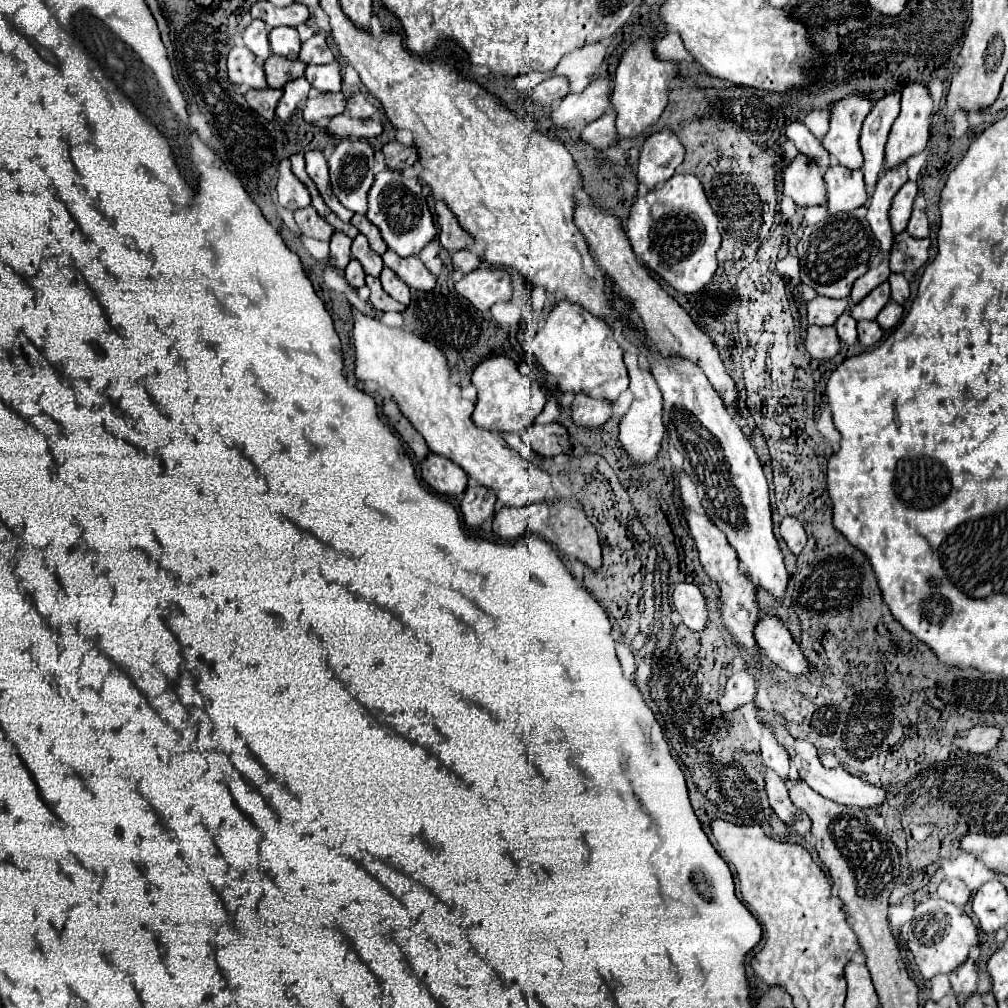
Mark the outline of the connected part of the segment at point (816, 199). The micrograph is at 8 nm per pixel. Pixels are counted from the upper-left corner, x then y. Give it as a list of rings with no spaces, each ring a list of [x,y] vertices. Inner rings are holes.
[[[799,153],[793,161],[781,167],[783,195],[791,197],[797,205],[821,205],[825,203],[823,173],[809,157]]]

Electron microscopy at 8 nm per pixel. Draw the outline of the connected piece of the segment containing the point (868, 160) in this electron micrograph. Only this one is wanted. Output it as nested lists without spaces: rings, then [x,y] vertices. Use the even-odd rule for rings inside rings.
[[[899,91],[887,93],[885,97],[877,99],[871,113],[867,115],[863,129],[861,129],[861,139],[859,147],[863,153],[863,175],[867,185],[875,185],[879,173],[883,171],[883,157],[885,157],[885,143],[889,129],[893,121],[899,115]]]

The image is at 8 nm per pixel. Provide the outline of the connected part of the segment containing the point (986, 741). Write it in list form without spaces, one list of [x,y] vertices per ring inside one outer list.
[[[977,725],[963,733],[955,733],[953,747],[961,749],[963,753],[989,753],[991,749],[995,749],[999,737],[1001,731],[997,727]]]

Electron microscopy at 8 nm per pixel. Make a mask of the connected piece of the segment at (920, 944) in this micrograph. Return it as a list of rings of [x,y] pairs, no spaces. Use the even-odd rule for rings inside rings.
[[[937,897],[921,901],[915,907],[913,919],[901,927],[901,939],[911,949],[921,975],[931,979],[937,973],[951,973],[957,969],[969,957],[969,947],[979,941],[979,935],[971,917],[963,909]]]

